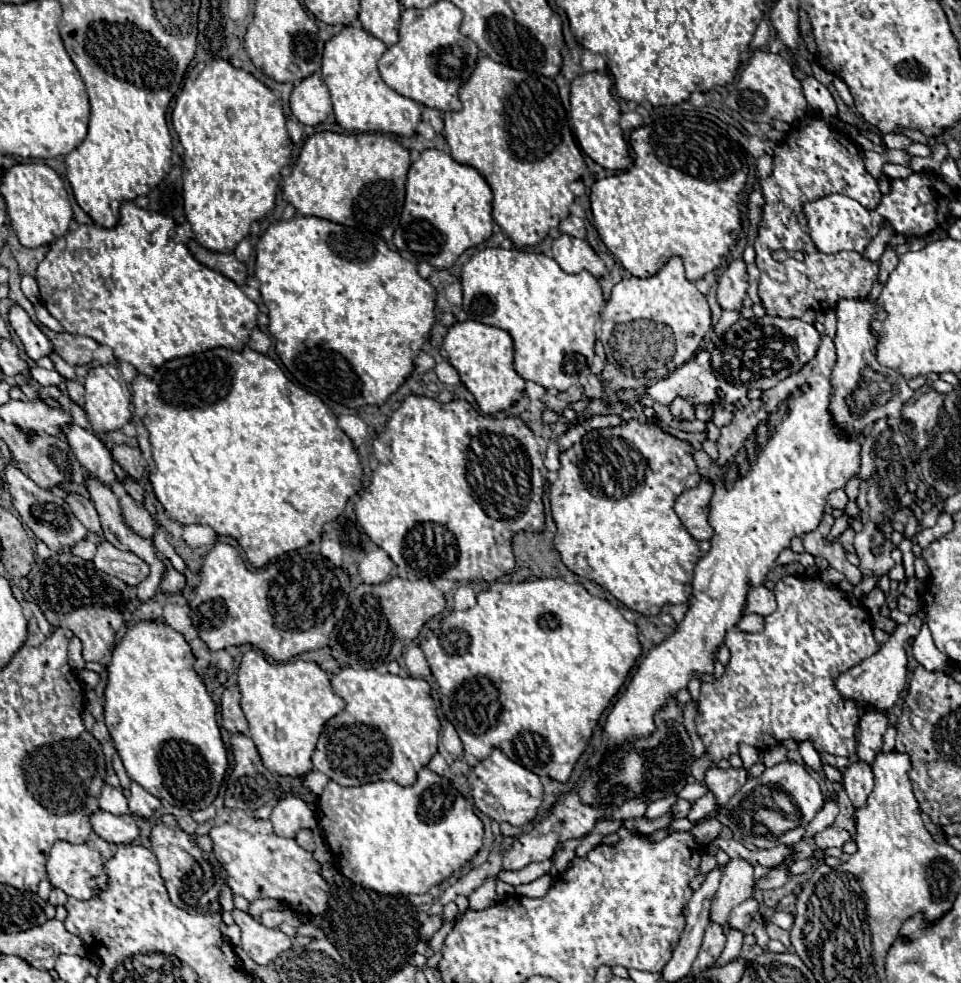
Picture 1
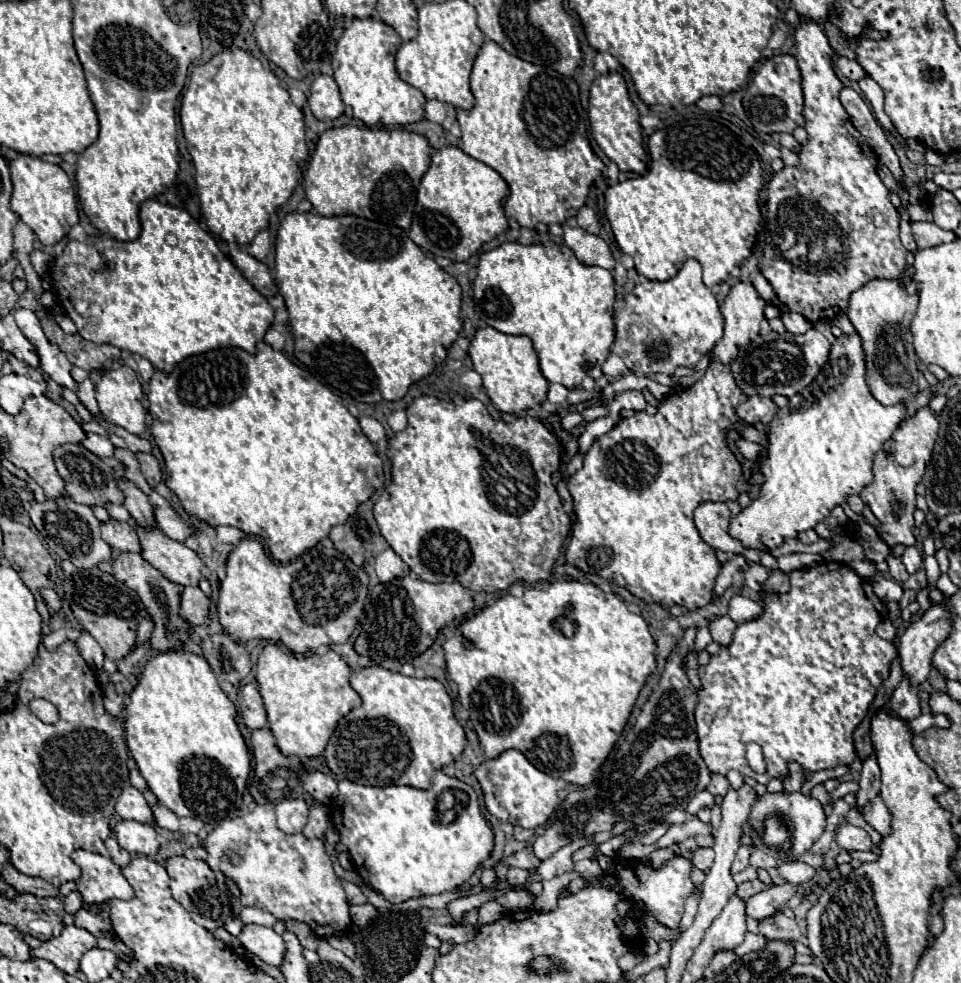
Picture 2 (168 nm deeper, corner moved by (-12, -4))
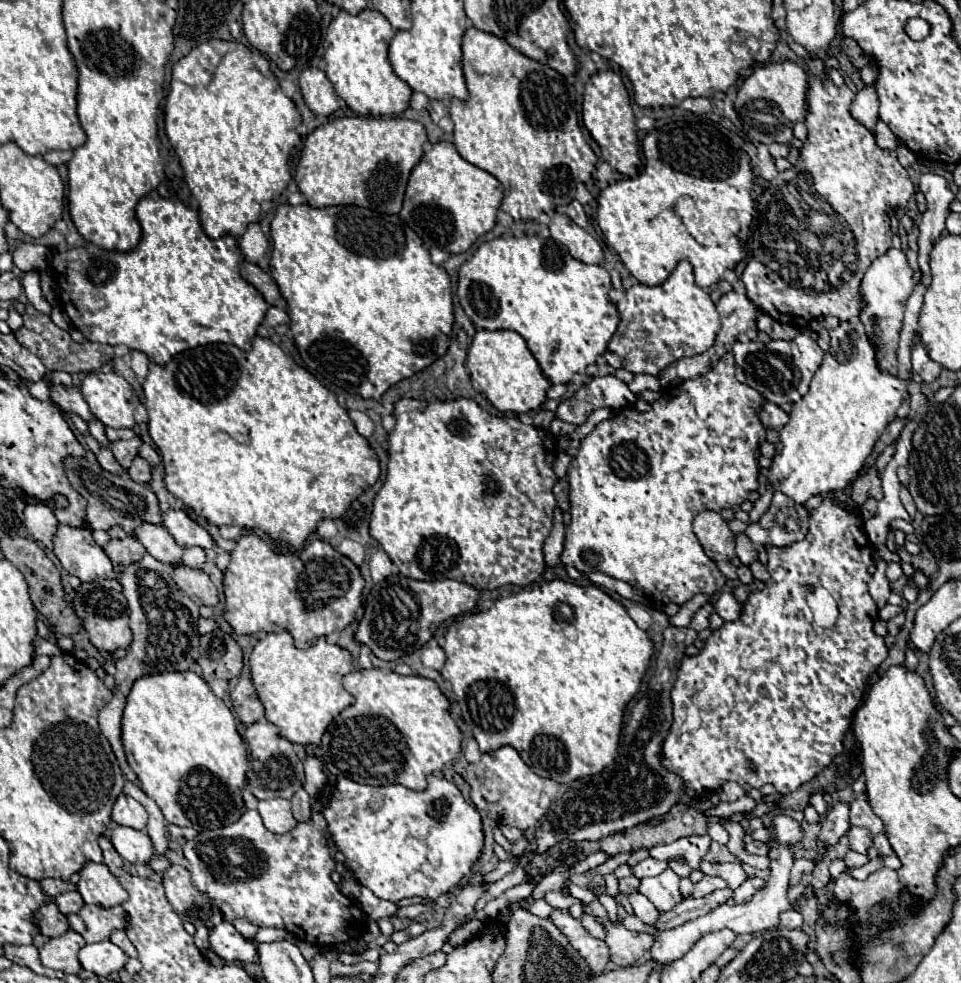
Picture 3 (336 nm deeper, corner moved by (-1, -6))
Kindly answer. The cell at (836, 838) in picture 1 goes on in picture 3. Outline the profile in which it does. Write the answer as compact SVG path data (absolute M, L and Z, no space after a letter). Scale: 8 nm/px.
M850 826L850 830L846 832L846 836L848 836L848 846L850 846L850 850L860 852L860 854L866 854L866 850L868 850L870 844L872 844L870 832L864 830L864 828L858 828L858 826Z

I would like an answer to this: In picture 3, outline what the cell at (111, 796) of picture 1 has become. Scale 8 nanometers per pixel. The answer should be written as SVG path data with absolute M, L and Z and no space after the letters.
M120 794L112 806L112 820L120 826L130 826L136 830L142 830L148 822L148 814L140 802L136 802L132 796Z

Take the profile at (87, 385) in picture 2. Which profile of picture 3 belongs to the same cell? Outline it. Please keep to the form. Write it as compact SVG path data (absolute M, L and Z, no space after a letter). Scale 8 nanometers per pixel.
M90 420L88 430L100 442L100 446L108 446L108 440L106 440L106 434L104 434L104 424L100 420Z

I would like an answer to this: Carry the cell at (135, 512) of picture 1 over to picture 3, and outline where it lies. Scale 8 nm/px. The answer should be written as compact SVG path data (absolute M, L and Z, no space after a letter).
M168 510L162 514L162 526L172 534L174 542L178 546L200 546L200 548L212 548L214 540L212 536L196 524L192 518L186 516L182 510Z

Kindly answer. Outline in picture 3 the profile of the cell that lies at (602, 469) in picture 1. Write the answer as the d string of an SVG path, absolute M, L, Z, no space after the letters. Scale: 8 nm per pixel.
M732 352L724 354L724 358L720 358L720 362L704 374L700 378L692 378L692 380L684 380L678 386L672 386L668 390L664 390L664 394L652 404L652 408L648 412L638 412L636 408L624 408L618 410L614 414L612 420L604 420L600 422L580 444L578 454L572 458L570 466L568 466L568 484L570 484L570 514L572 520L568 524L566 530L566 540L564 540L564 552L560 556L564 566L574 566L578 572L584 574L592 574L592 572L602 572L606 576L618 578L628 582L630 586L634 586L636 590L644 592L652 602L660 602L660 604L684 604L688 602L692 596L704 592L704 594L716 594L726 578L720 574L720 570L716 568L716 564L704 554L704 548L700 546L698 538L692 532L692 520L694 514L702 512L702 510L714 510L720 512L724 508L734 508L742 502L748 500L748 494L752 490L758 490L758 462L756 462L756 448L760 442L764 442L766 434L764 434L764 426L760 424L756 410L764 404L764 398L760 398L760 394L756 394L756 390L752 390L750 386L744 386L740 382L736 382L734 378L734 358Z

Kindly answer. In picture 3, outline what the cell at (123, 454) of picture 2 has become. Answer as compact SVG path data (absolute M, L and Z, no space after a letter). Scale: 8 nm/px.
M136 436L132 440L118 440L118 442L112 442L110 444L110 450L114 452L114 458L118 460L118 464L122 466L122 470L126 472L134 460L134 456L138 454L138 448L140 448L142 440Z

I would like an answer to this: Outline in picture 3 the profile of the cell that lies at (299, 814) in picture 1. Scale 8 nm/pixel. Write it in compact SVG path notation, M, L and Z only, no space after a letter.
M274 798L274 800L264 800L258 804L258 812L262 816L264 826L270 832L276 834L286 834L290 832L298 822L292 816L292 806L284 798Z

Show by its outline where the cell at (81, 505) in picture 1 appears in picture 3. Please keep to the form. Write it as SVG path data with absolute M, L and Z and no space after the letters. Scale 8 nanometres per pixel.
M126 534L124 540L120 538L110 538L104 546L104 552L108 554L108 558L118 564L118 566L128 566L132 562L138 562L144 556L144 546L132 536Z

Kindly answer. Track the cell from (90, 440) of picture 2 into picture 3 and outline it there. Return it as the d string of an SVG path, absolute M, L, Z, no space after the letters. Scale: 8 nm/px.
M102 446L102 448L100 448L100 452L96 454L96 460L100 462L100 466L102 466L104 470L108 470L108 472L112 472L112 474L122 474L122 468L120 468L120 464L114 460L114 456L112 456L112 452L110 452L108 446Z

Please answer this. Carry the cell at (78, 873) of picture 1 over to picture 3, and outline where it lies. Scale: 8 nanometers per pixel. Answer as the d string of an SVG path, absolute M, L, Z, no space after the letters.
M96 862L84 864L76 888L86 904L100 904L102 908L118 906L128 898L126 890L120 886L108 866Z

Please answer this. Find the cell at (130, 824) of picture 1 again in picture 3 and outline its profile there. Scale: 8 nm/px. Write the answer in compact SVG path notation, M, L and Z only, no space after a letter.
M116 826L110 832L110 842L114 844L116 852L132 864L144 864L154 856L154 844L150 836L128 826Z

